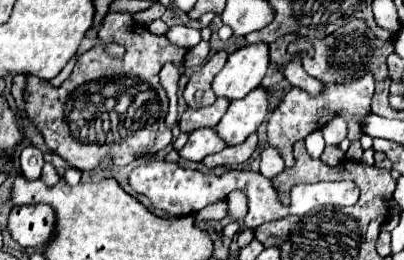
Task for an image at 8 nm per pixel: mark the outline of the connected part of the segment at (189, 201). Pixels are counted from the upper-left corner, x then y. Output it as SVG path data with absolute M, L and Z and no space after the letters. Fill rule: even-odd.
M162 159L162 161L146 161L138 167L134 167L128 181L136 193L142 193L152 201L154 209L160 209L172 217L198 213L200 209L204 209L210 203L224 201L228 197L228 193L232 193L236 189L248 197L248 215L244 217L246 227L254 229L262 223L268 223L268 221L274 221L278 217L286 215L286 207L282 205L282 201L278 197L278 189L274 187L274 183L270 179L266 179L258 171L230 169L222 175L210 175L210 173L180 167L178 163L170 163L170 161Z

